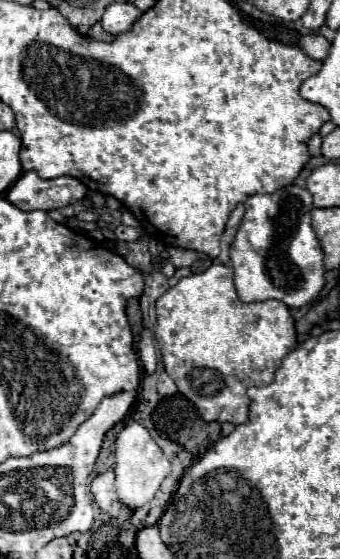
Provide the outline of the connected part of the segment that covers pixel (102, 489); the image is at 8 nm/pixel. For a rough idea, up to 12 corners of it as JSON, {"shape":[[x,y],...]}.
{"shape":[[114,472],[92,480],[94,500],[110,516],[128,526],[132,510],[120,504]]}

